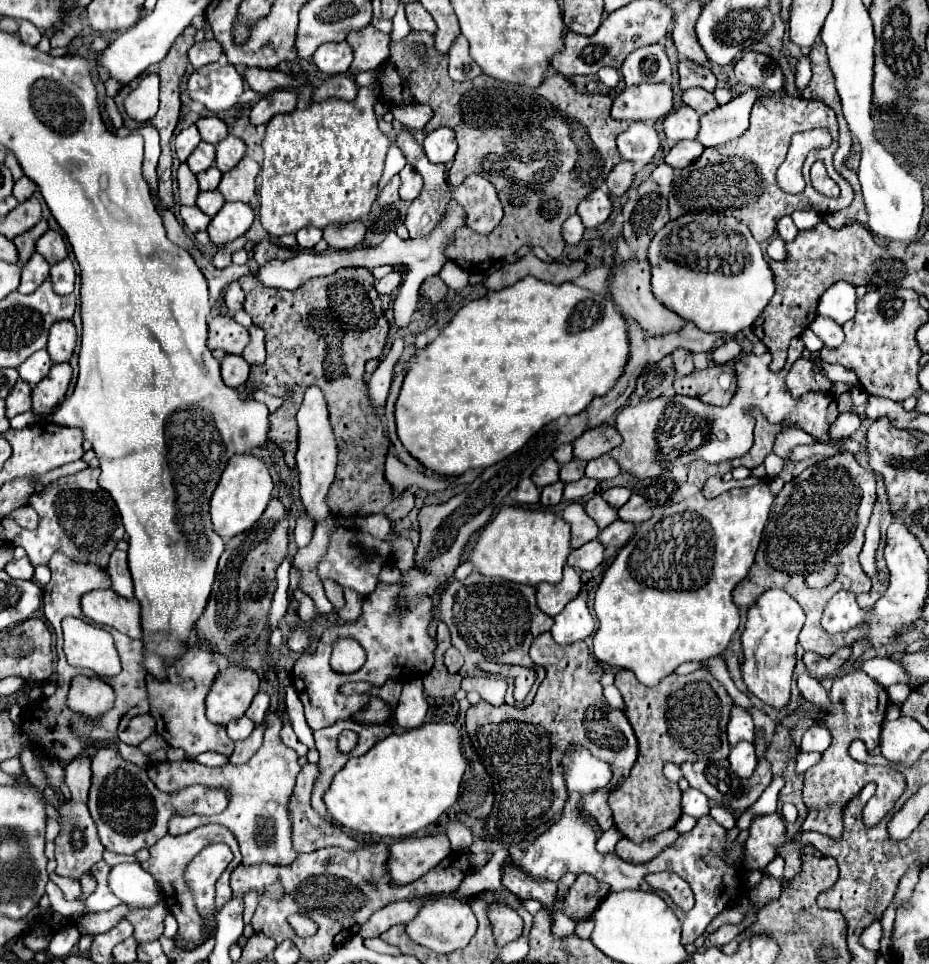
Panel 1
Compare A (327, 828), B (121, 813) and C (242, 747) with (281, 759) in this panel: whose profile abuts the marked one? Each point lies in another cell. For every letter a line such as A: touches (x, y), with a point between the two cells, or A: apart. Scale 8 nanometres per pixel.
A: touches (288, 813)
B: touches (183, 788)
C: touches (257, 750)

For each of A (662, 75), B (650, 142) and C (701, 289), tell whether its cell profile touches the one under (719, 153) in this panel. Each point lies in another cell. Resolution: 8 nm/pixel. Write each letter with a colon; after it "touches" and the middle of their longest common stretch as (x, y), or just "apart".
A: apart
B: apart
C: touches (725, 215)

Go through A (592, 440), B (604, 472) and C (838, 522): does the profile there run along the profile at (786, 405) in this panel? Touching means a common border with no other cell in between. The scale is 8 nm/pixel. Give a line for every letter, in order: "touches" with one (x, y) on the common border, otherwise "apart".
A: touches (620, 436)
B: touches (615, 459)
C: touches (847, 452)

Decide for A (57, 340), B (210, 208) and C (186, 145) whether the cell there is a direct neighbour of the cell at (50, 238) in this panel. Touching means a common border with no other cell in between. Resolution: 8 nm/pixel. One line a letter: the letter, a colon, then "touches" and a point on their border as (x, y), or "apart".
A: apart
B: apart
C: apart

